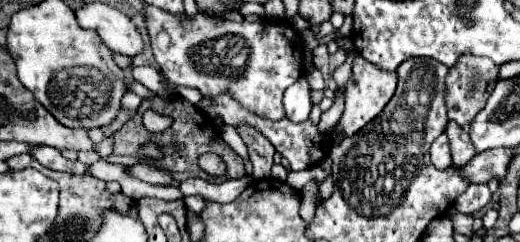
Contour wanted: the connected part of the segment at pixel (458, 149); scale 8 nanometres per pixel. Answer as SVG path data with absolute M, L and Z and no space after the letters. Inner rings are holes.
M452 122L446 128L446 134L450 138L450 150L452 150L452 160L456 166L464 166L472 160L474 146L470 142L470 136L460 128L460 126L452 126Z

